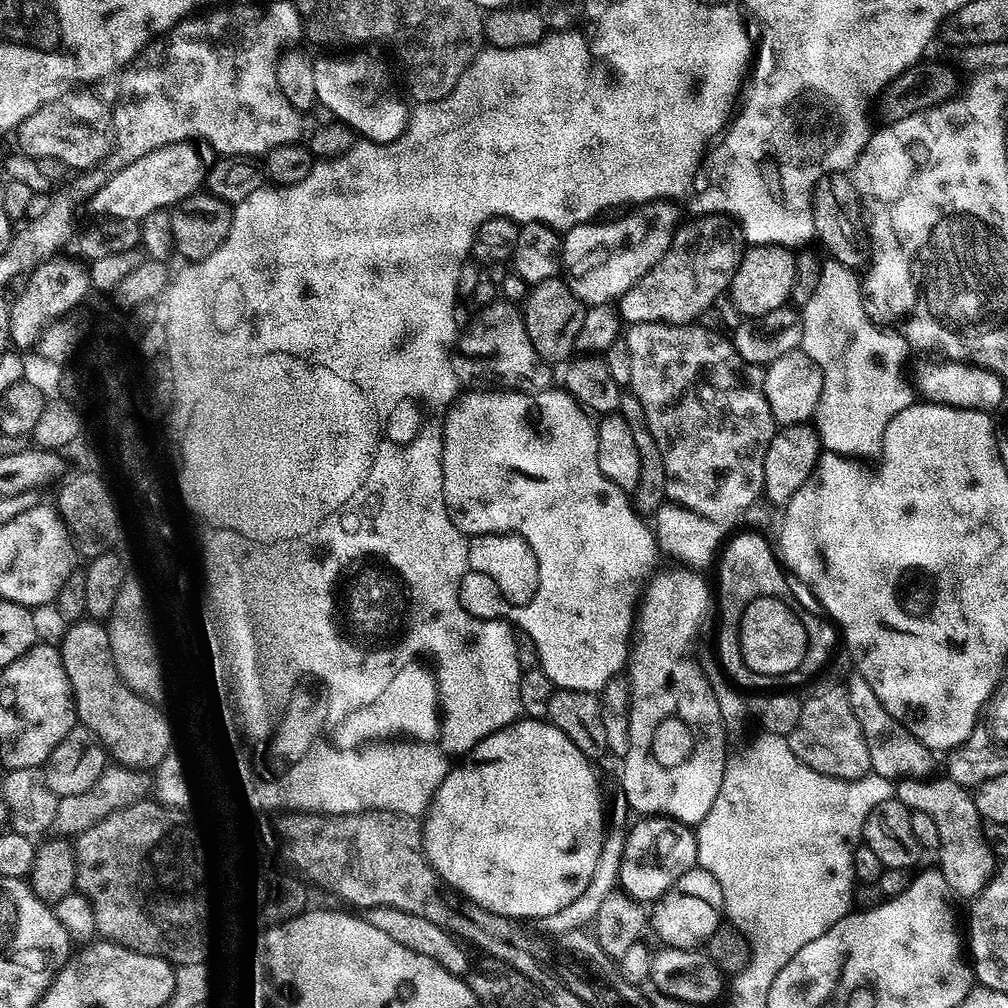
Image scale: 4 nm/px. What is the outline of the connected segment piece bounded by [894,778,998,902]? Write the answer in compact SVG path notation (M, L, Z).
M947 778L941 780L901 779L895 785L895 799L903 802L913 814L921 812L932 819L936 836L940 839L938 870L946 878L948 891L953 897L961 896L965 902L980 895L998 867L998 859L984 837L984 827L973 800L973 793L965 785Z

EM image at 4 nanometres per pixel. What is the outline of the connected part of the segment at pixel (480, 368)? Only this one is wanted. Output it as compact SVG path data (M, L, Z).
M497 298L472 317L459 333L452 358L454 374L461 385L529 394L546 392L553 387L553 365L540 358L527 333L524 313L515 303Z

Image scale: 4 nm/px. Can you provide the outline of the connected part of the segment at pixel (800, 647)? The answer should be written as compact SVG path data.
M779 596L754 598L744 608L740 623L740 649L744 667L760 676L788 676L800 672L802 658L806 658L806 626L802 626L800 612Z

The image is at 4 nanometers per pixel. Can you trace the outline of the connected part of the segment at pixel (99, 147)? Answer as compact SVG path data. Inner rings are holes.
M64 90L48 100L38 110L23 120L19 128L15 129L14 137L18 143L19 151L28 156L37 158L58 158L65 169L80 168L79 170L92 170L97 167L96 163L107 161L108 154L112 150L112 113L109 105L104 105L92 90L80 90L84 92L72 92L76 90Z

